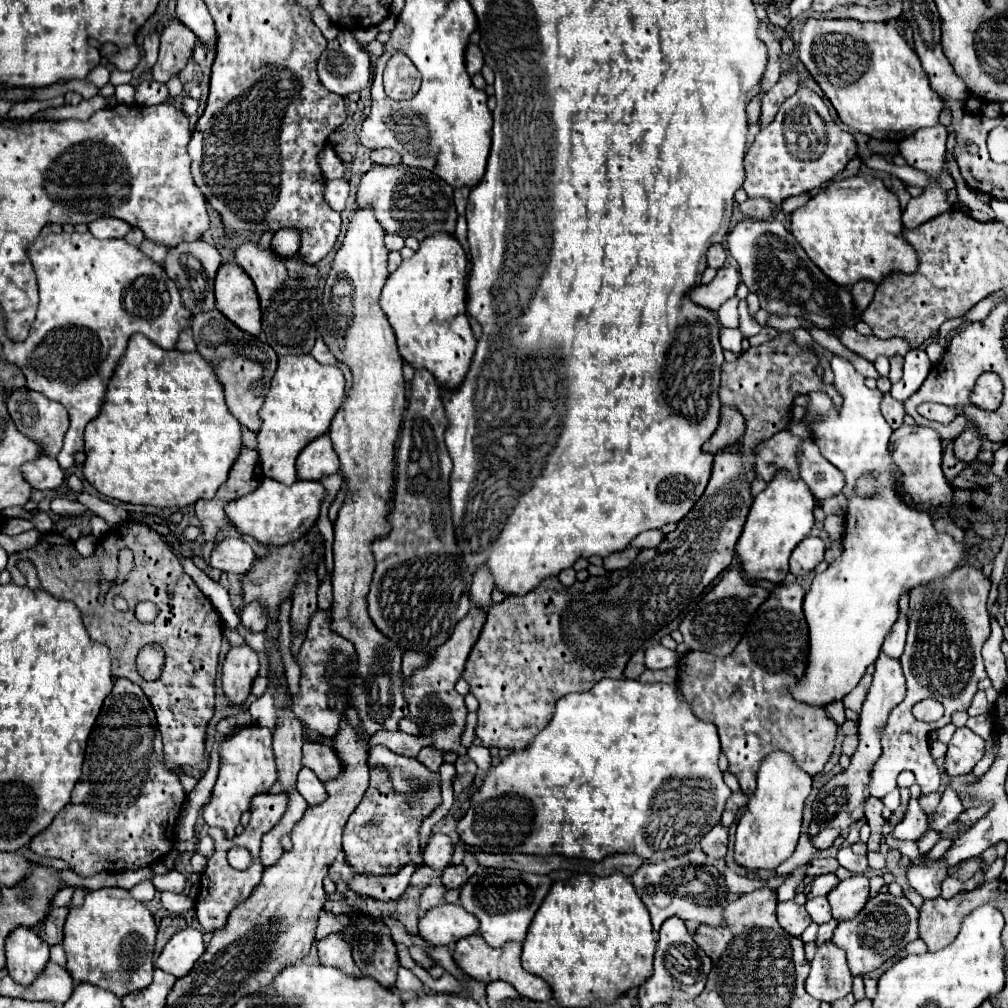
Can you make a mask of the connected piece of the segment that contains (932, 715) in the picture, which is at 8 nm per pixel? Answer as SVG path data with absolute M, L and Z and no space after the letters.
M924 698L912 708L912 714L914 714L916 720L936 722L936 720L940 720L944 716L944 706L934 698Z

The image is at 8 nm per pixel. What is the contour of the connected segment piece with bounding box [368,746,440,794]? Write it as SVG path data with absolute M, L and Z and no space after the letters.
M372 746L370 748L370 768L384 768L388 770L396 792L400 794L416 794L424 788L426 782L440 780L438 772L430 772L426 766L422 766L416 758L406 758L400 754L394 754L386 746Z

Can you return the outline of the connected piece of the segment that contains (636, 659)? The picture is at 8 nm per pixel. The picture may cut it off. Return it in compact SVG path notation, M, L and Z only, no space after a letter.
M644 650L640 652L634 652L632 658L628 660L626 664L626 672L624 672L624 678L630 678L630 680L636 680L642 672L644 672Z

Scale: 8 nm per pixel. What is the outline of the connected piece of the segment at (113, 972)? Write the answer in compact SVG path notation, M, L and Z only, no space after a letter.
M100 888L86 894L82 908L70 908L64 924L64 952L68 958L68 972L76 982L88 982L98 988L110 990L118 998L128 992L138 992L152 984L154 974L154 944L156 944L156 922L152 912L138 900L130 896L124 888Z

